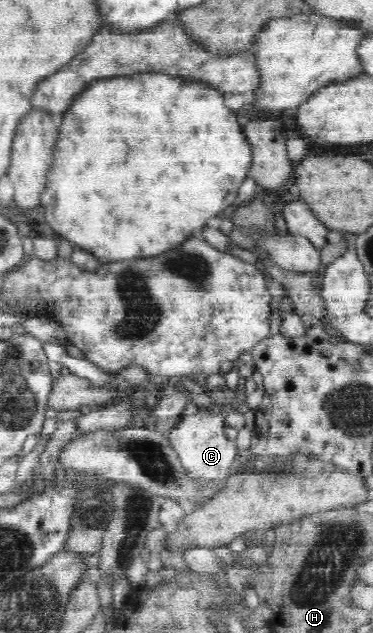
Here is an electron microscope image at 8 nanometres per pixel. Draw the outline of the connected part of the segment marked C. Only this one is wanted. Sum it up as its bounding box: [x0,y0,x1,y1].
[166,414,241,479]

